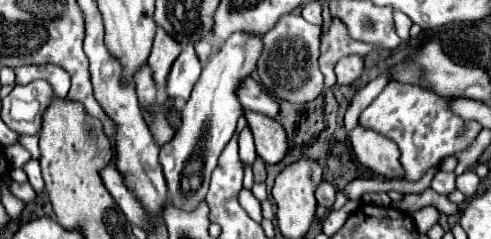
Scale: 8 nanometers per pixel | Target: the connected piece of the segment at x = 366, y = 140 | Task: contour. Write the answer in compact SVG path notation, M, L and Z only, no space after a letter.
M358 125L350 133L350 143L358 161L364 167L372 169L374 173L386 179L400 179L400 175L404 177L404 169L398 161L400 149L388 137L382 137L376 131Z

